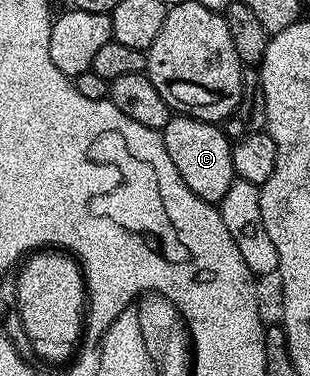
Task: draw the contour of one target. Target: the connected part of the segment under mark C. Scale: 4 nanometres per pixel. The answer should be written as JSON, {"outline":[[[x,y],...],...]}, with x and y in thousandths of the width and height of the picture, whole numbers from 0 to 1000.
{"outline":[[[565,301],[526,335],[519,356],[532,375],[532,396],[545,396],[545,420],[558,426],[558,439],[571,439],[571,460],[584,460],[584,481],[597,481],[597,492],[610,492],[610,503],[623,503],[623,513],[635,513],[635,524],[648,524],[665,540],[703,545],[726,524],[726,513],[739,513],[739,492],[765,473],[745,415],[748,372],[719,356],[716,335],[626,316],[619,306]]]}

